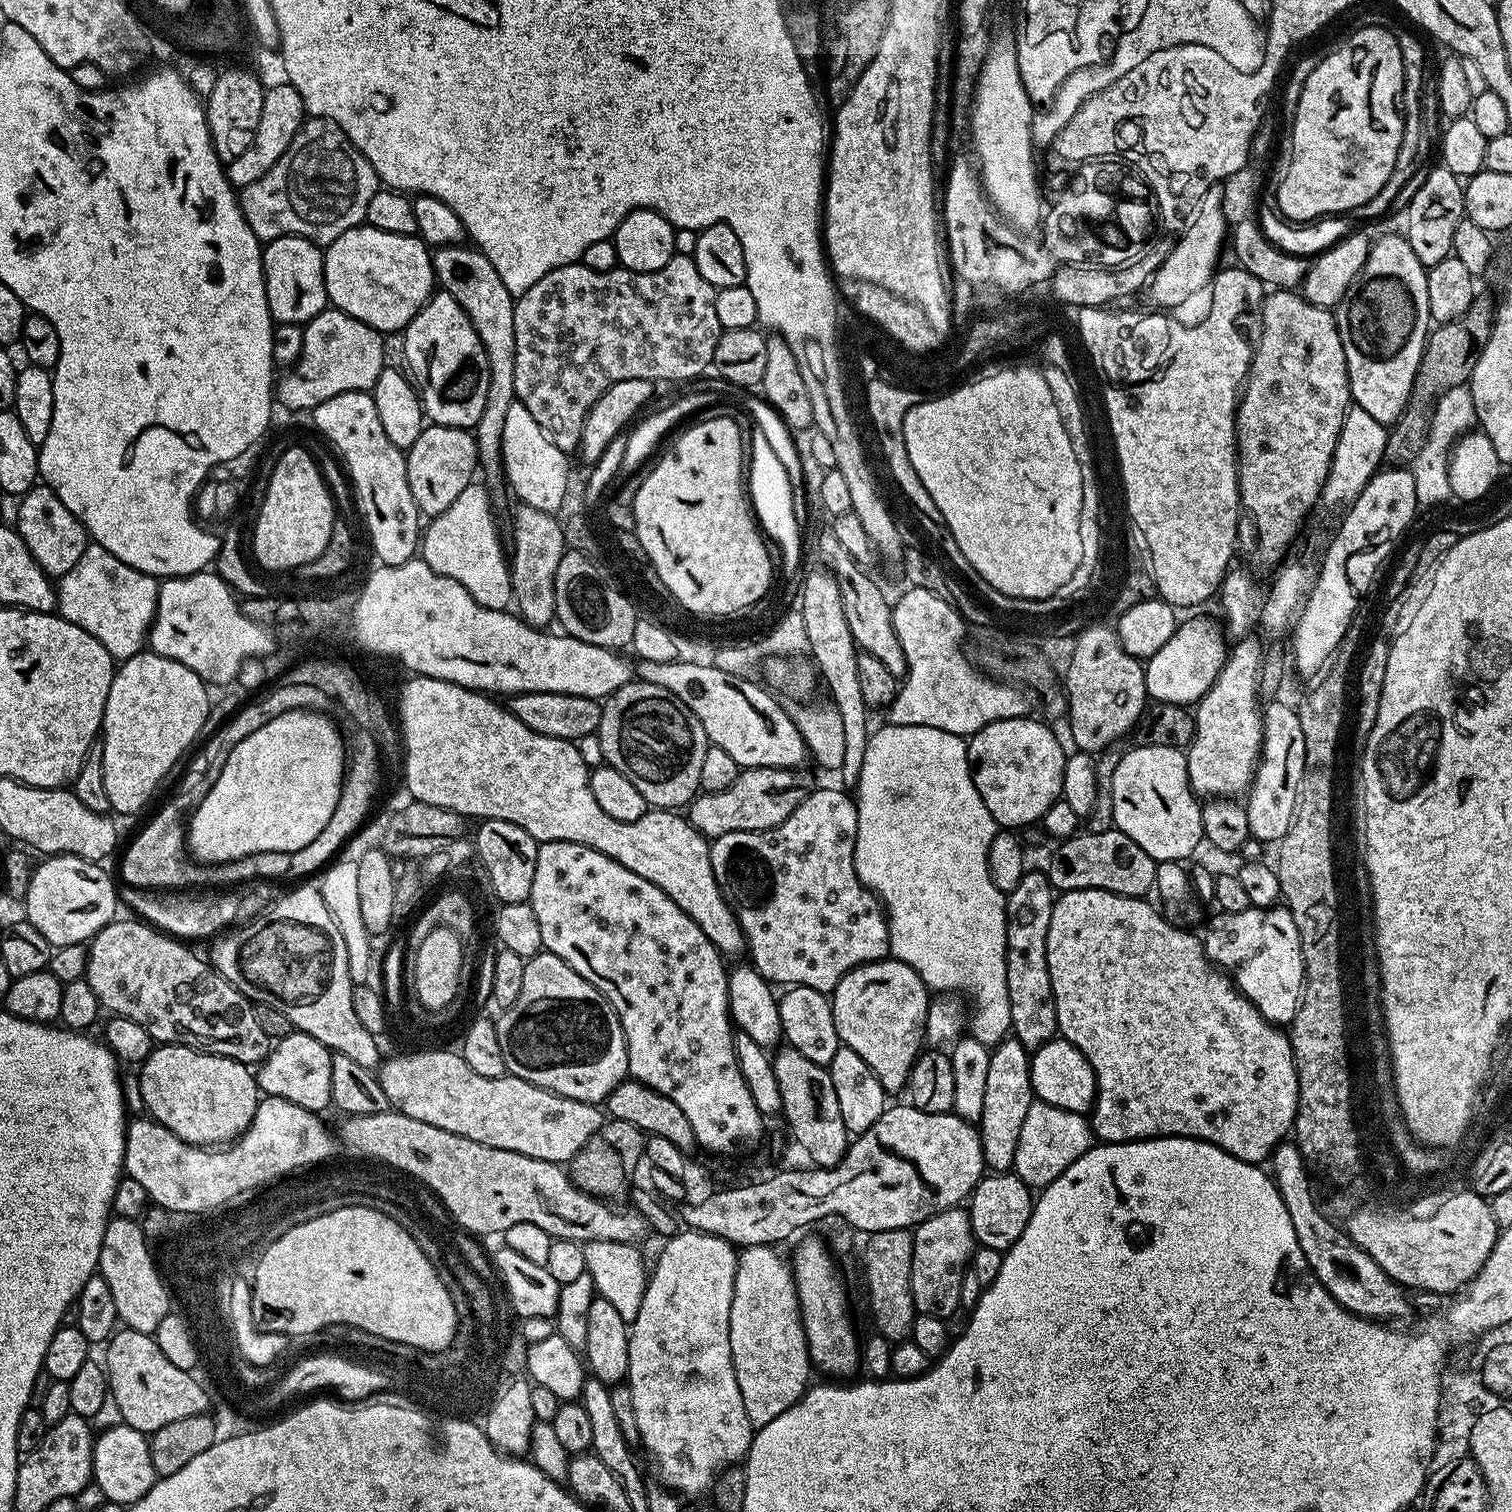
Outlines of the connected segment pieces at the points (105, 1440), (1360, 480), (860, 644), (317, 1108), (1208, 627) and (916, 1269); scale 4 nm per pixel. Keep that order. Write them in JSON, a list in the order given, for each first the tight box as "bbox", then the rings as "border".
[{"bbox":[92,1424,156,1505],"border":[[[116,1424],[105,1428],[95,1437],[92,1446],[92,1479],[100,1487],[101,1497],[110,1502],[130,1505],[138,1502],[156,1485],[154,1462],[150,1462],[149,1437],[134,1430],[129,1424]]]},{"bbox":[1321,405,1388,506],"border":[[[1356,405],[1349,407],[1331,459],[1330,474],[1324,483],[1321,499],[1325,505],[1348,506],[1356,500],[1358,494],[1365,488],[1366,482],[1379,471],[1383,463],[1385,444],[1388,441],[1387,433],[1387,427],[1375,421],[1366,410]]]},{"bbox":[820,534,908,678],"border":[[[824,534],[820,540],[820,556],[829,572],[835,576],[842,590],[842,610],[846,610],[846,622],[850,626],[850,634],[854,638],[857,649],[866,655],[873,655],[897,678],[908,675],[906,654],[902,650],[902,642],[898,642],[898,634],[892,625],[892,604],[884,597],[884,592],[867,576],[865,569],[857,564],[856,559],[846,550],[842,550],[842,542],[830,534]]]},{"bbox":[257,1031,333,1114],"border":[[[292,1031],[290,1035],[271,1045],[268,1057],[258,1065],[257,1085],[264,1096],[286,1098],[294,1106],[302,1106],[317,1114],[332,1108],[330,1094],[330,1066],[333,1053],[318,1038],[305,1032]]]},{"bbox":[1144,616,1230,706],"border":[[[1196,616],[1185,624],[1183,621],[1170,640],[1146,660],[1144,677],[1149,701],[1185,706],[1200,703],[1210,686],[1214,686],[1230,651],[1229,641],[1224,641],[1225,629],[1217,624],[1208,616]]]},{"bbox":[912,1207,976,1318],"border":[[[961,1207],[947,1208],[921,1224],[917,1224],[912,1232],[913,1264],[912,1264],[912,1294],[917,1313],[924,1313],[939,1318],[948,1318],[952,1311],[960,1308],[961,1280],[967,1269],[976,1246],[970,1226],[969,1213]]]}]

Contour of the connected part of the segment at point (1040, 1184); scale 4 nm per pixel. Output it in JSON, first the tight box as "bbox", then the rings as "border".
{"bbox":[1012,1102,1094,1190],"border":[[[1034,1102],[1026,1113],[1022,1132],[1018,1137],[1012,1168],[1016,1176],[1029,1188],[1043,1190],[1093,1146],[1094,1133],[1087,1115]]]}

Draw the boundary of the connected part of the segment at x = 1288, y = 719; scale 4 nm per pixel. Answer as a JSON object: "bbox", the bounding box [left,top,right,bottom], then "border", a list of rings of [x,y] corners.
{"bbox":[1246,698,1306,842],"border":[[[1280,698],[1265,703],[1262,708],[1264,718],[1264,741],[1260,747],[1260,762],[1246,793],[1246,818],[1252,831],[1251,839],[1279,842],[1290,830],[1296,799],[1298,782],[1302,782],[1304,759],[1306,758],[1306,738],[1302,738],[1300,713],[1295,707],[1283,704]]]}

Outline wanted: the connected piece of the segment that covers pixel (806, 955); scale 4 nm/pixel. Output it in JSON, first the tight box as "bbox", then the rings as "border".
{"bbox":[710,788,889,994],"border":[[[820,788],[808,793],[808,797],[801,802],[782,822],[773,828],[767,828],[761,832],[735,832],[725,836],[715,837],[711,841],[712,853],[710,862],[714,866],[714,878],[722,890],[722,894],[728,898],[729,904],[732,905],[736,912],[738,922],[744,931],[746,941],[746,952],[750,957],[752,967],[766,978],[768,983],[773,986],[799,986],[801,988],[813,988],[825,994],[831,993],[833,988],[838,986],[838,982],[850,970],[854,970],[863,964],[869,964],[875,960],[885,959],[889,955],[888,947],[888,918],[884,910],[884,905],[880,903],[876,893],[860,881],[858,874],[854,870],[854,846],[856,845],[856,827],[858,826],[858,814],[856,813],[856,801],[847,791],[836,788]]]}

